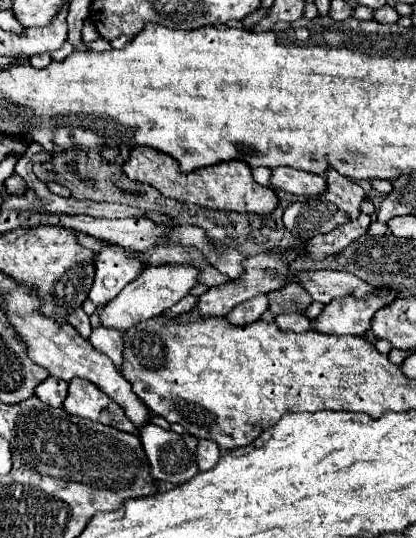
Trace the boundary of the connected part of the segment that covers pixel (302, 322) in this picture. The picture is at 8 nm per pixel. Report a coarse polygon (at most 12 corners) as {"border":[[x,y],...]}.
{"border":[[300,313],[274,317],[280,331],[306,331],[310,319]]}

